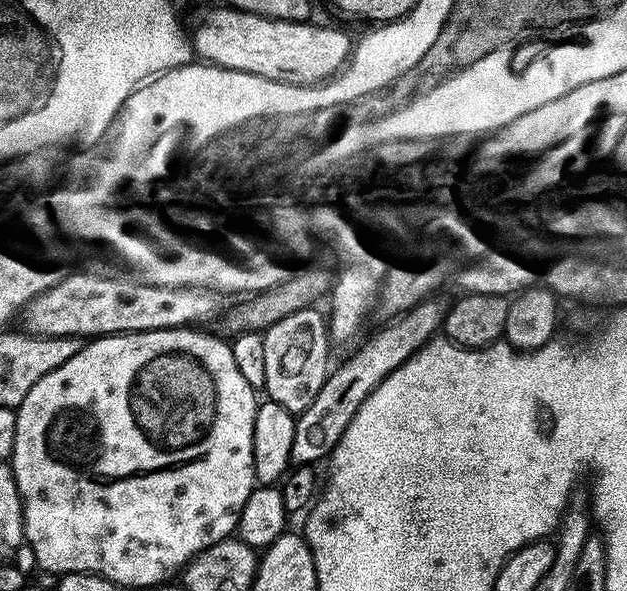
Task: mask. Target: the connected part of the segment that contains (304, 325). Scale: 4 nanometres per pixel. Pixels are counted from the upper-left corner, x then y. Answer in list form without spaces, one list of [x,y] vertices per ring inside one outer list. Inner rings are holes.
[[[315,307],[303,308],[285,315],[263,333],[265,343],[265,383],[263,389],[270,400],[276,401],[288,412],[298,415],[313,403],[317,391],[327,382],[327,321]]]

